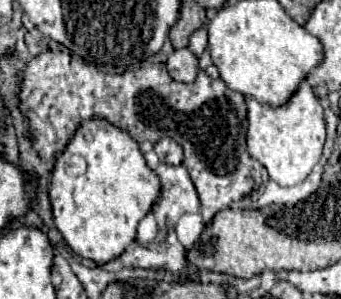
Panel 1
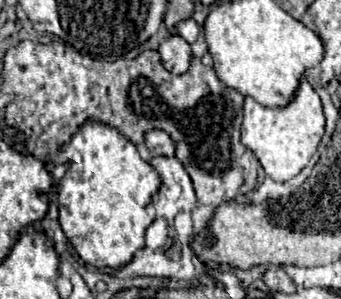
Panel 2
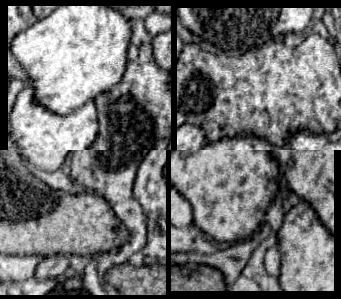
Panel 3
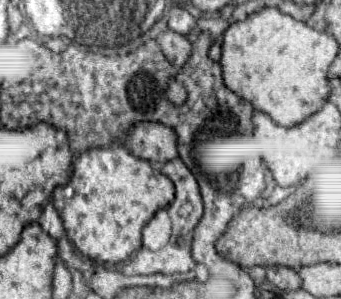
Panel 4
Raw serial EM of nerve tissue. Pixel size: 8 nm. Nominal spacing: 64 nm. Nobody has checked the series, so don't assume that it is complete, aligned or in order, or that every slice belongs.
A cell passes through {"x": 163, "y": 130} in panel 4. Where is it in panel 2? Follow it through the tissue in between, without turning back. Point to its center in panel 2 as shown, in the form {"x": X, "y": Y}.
{"x": 161, "y": 145}

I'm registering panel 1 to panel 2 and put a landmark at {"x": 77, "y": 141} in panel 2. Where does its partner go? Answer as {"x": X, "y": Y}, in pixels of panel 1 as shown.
{"x": 82, "y": 146}

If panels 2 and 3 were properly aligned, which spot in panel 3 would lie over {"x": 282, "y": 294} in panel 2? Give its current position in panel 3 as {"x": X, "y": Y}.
{"x": 48, "y": 284}

